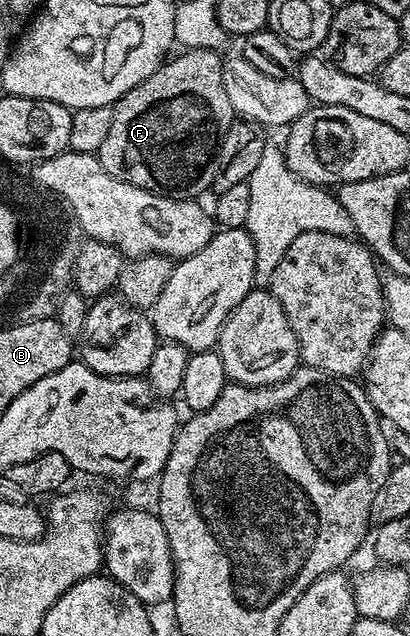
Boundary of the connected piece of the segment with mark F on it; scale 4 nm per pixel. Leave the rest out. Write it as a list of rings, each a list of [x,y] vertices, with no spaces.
[[[208,45],[193,47],[196,47],[193,51],[173,54],[160,64],[157,71],[150,73],[146,81],[134,85],[134,89],[130,89],[130,93],[126,93],[112,107],[110,133],[107,134],[106,141],[102,141],[98,152],[106,174],[129,182],[139,189],[146,190],[146,185],[150,185],[150,191],[155,187],[168,187],[172,191],[178,191],[178,199],[195,200],[204,190],[207,192],[211,188],[214,174],[212,166],[224,142],[224,136],[233,125],[234,112],[230,97],[226,97],[226,89],[222,85],[222,55],[211,51],[208,48],[211,46]]]

